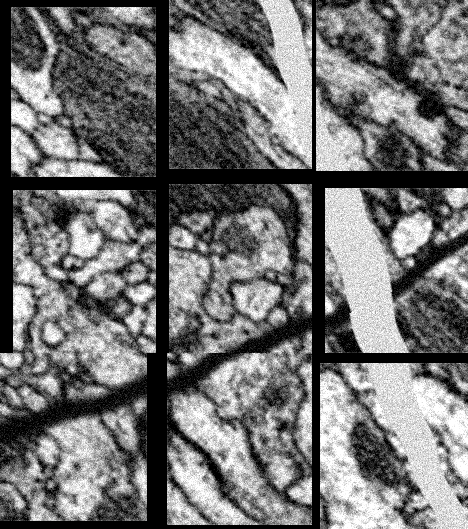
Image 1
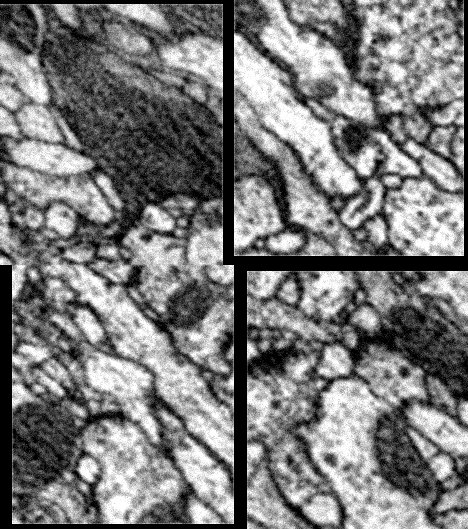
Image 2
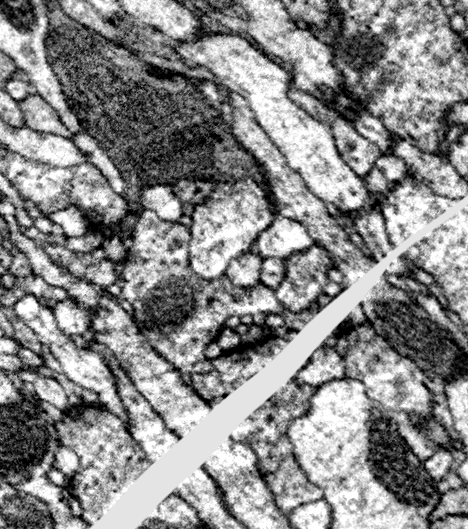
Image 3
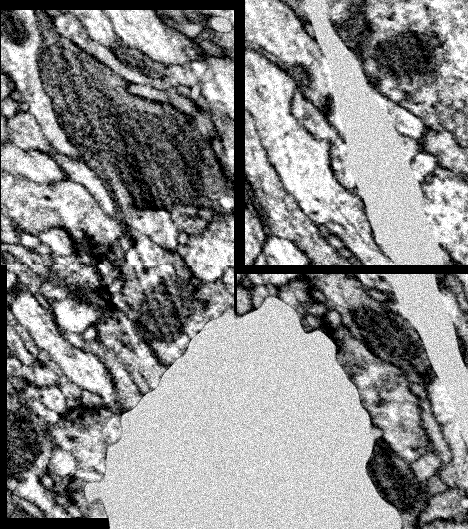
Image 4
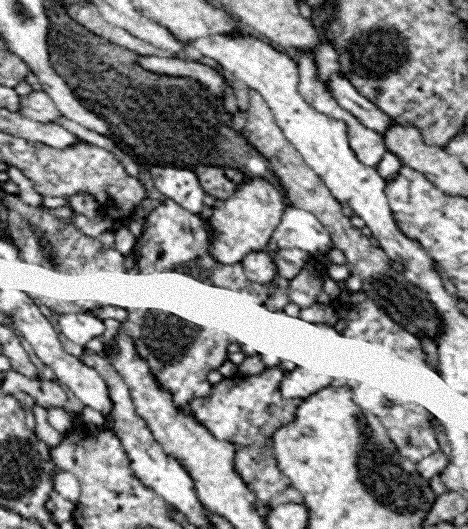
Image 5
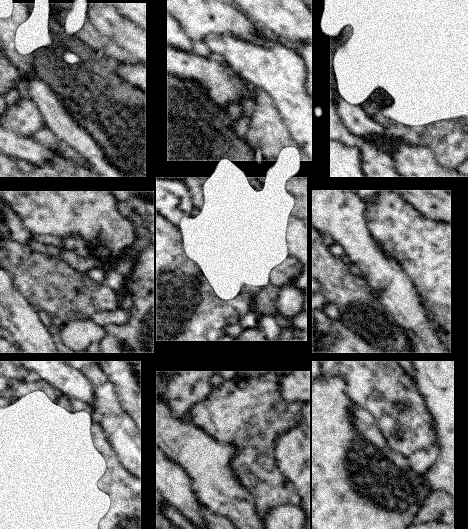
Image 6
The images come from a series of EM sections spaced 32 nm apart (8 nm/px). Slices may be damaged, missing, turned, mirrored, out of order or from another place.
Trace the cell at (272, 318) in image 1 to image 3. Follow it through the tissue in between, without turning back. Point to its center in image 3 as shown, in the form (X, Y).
(272, 273)

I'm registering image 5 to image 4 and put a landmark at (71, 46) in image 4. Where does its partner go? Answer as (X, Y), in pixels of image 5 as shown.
(83, 29)

